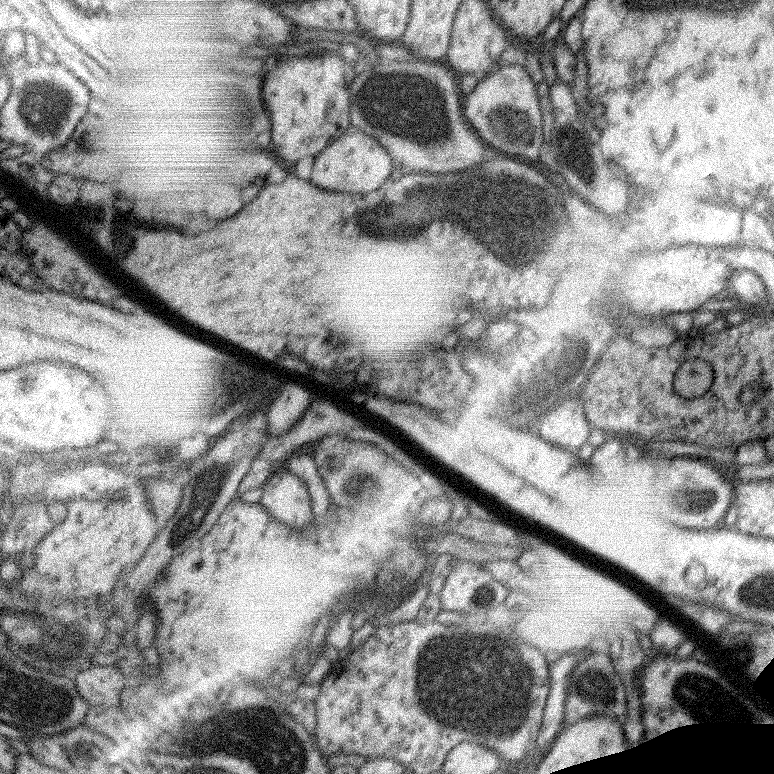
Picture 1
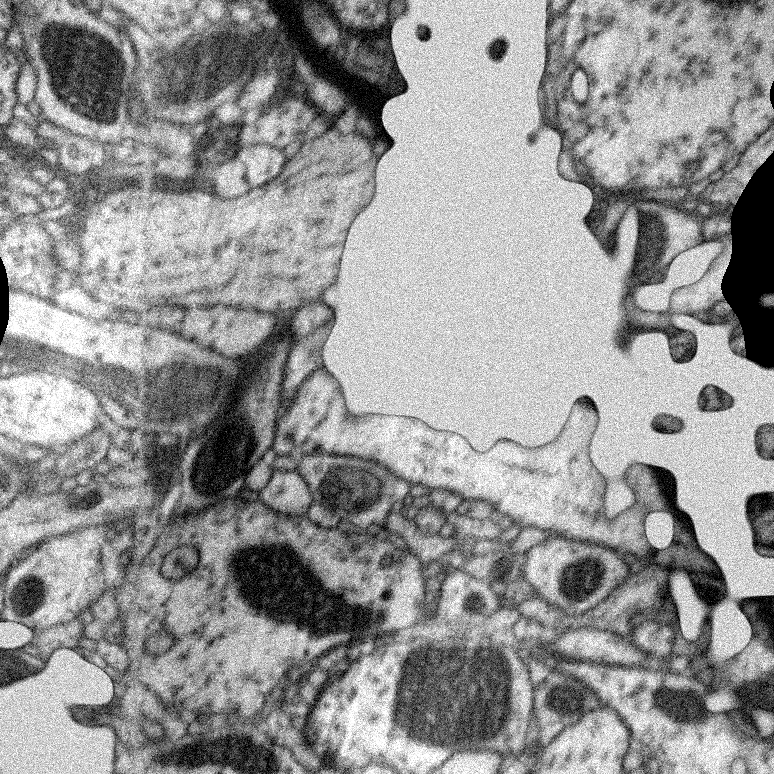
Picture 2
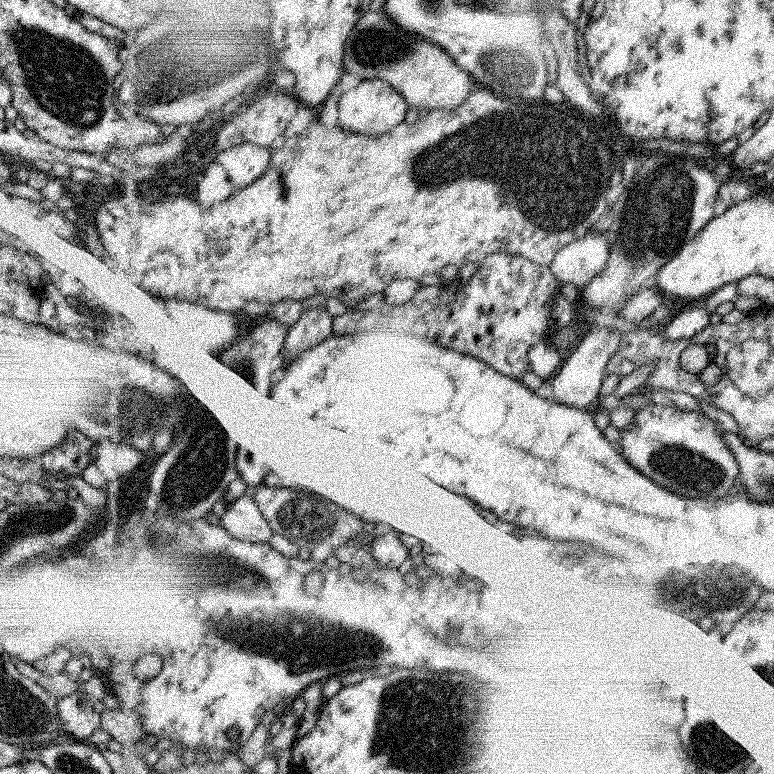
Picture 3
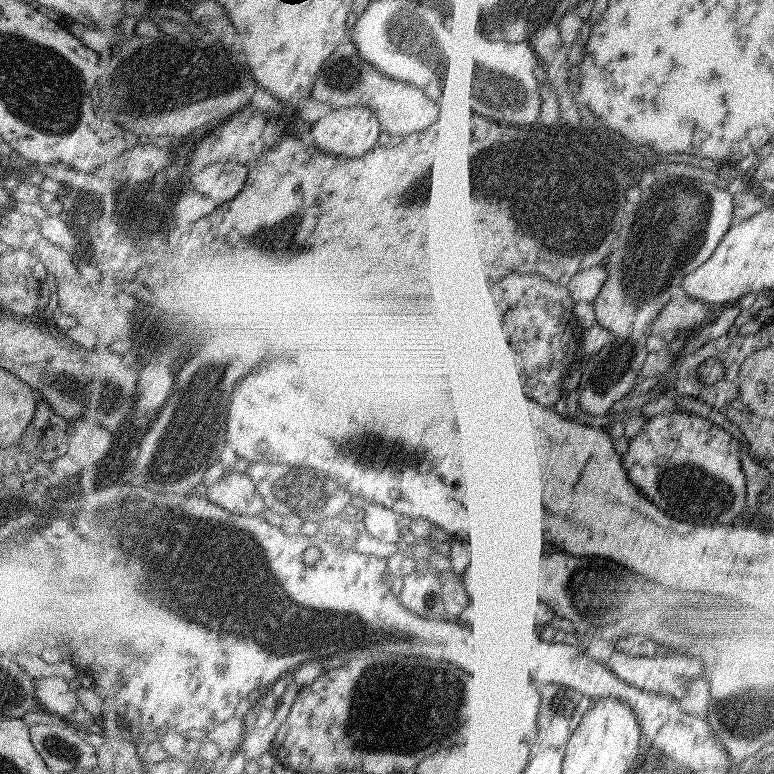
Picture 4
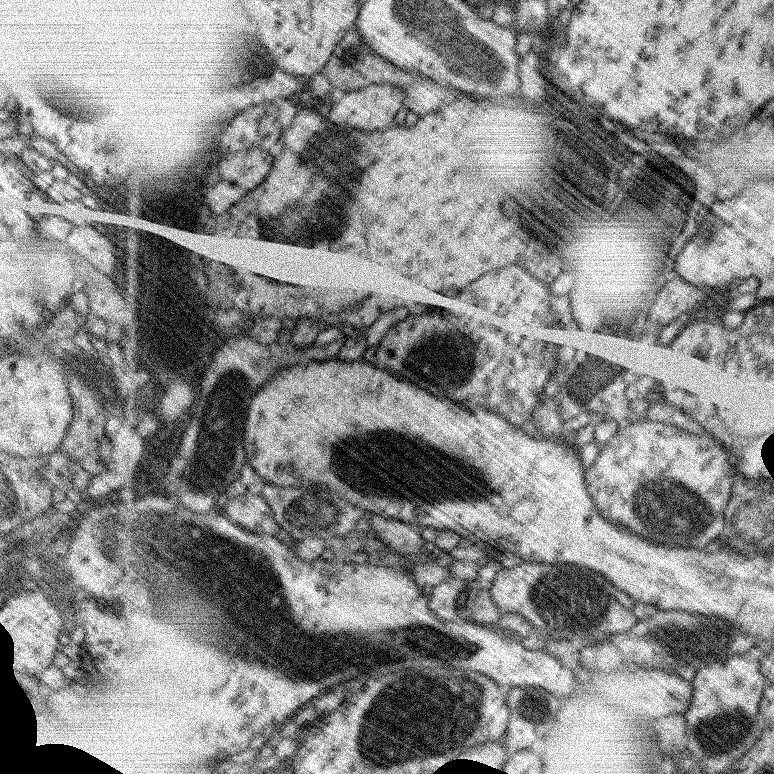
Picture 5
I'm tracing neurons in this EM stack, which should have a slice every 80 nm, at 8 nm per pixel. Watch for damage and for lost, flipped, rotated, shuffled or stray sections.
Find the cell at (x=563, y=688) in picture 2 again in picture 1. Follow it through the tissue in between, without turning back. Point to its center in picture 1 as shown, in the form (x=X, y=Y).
(x=594, y=689)

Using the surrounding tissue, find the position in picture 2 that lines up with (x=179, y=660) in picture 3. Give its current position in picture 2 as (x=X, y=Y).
(x=189, y=636)

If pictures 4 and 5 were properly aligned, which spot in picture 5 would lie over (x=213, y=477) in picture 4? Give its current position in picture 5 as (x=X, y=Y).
(x=238, y=499)

